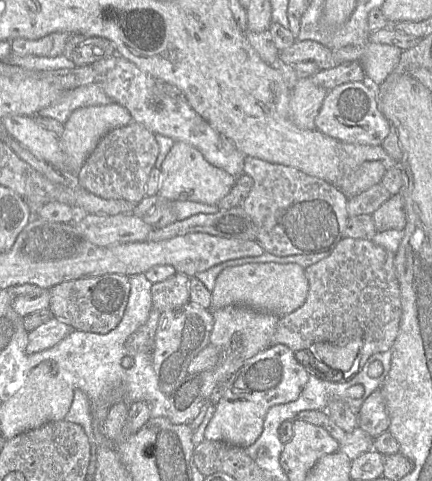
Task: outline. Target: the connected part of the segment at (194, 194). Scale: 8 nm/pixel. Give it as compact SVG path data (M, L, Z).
M175 141L160 170L159 195L170 201L195 201L216 205L233 187L236 178L225 170L210 164L194 146Z

